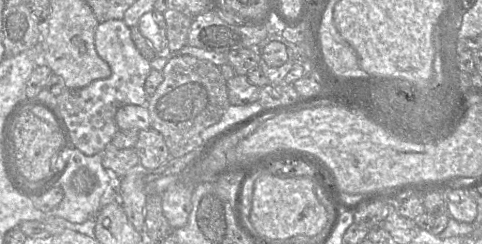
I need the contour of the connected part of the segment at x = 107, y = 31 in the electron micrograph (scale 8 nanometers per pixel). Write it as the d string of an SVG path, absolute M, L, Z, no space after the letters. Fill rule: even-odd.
M112 19L101 22L95 29L95 48L101 59L103 59L111 69L111 75L107 79L96 80L88 86L80 89L65 89L57 97L58 111L67 126L74 147L87 156L103 153L106 146L111 143L114 135L119 130L116 124L116 112L125 105L146 106L148 96L144 89L145 80L151 69L150 61L146 60L138 51L131 39L130 28L120 19Z

